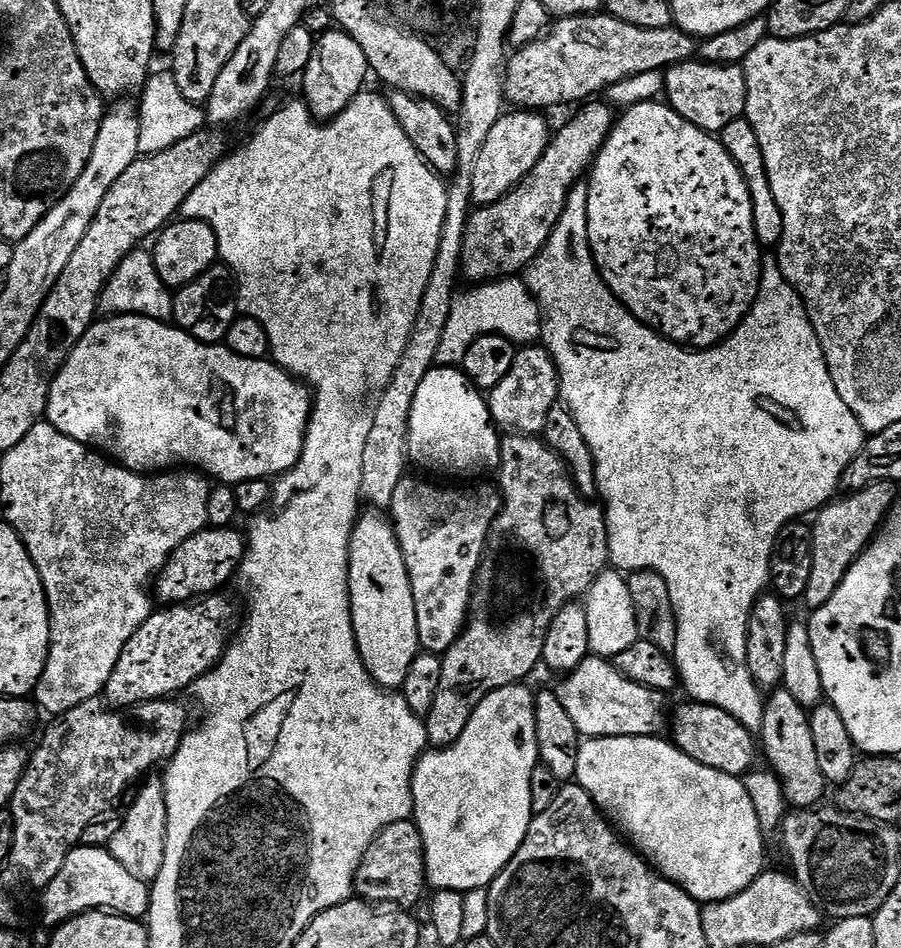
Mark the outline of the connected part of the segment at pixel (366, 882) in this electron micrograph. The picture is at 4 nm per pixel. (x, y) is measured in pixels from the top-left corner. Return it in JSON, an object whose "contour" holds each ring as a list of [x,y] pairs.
{"contour":[[[411,819],[386,826],[374,838],[358,866],[354,885],[355,895],[377,906],[408,906],[404,904],[414,903],[423,888],[426,888],[426,877],[424,843],[420,831]]]}

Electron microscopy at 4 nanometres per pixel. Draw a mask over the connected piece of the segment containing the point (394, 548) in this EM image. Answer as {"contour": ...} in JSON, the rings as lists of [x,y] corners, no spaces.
{"contour":[[[372,510],[366,512],[352,527],[348,551],[348,589],[352,599],[352,625],[356,635],[356,648],[360,652],[370,678],[374,678],[378,687],[400,690],[406,682],[410,662],[414,662],[414,658],[422,651],[418,638],[418,614],[414,610],[414,590],[408,577],[406,562],[396,537],[395,527],[385,517],[385,521],[380,517],[383,515]]]}

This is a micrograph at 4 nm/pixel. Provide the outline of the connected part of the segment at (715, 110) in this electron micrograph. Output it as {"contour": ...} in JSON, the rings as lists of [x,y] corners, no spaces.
{"contour":[[[693,58],[664,72],[663,95],[668,107],[704,132],[718,134],[730,126],[730,122],[741,119],[747,93],[744,69],[740,64],[705,64]]]}

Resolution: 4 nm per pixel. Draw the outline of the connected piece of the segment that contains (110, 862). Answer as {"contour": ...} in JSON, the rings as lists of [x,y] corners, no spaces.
{"contour":[[[77,846],[62,862],[62,870],[54,877],[47,888],[43,889],[45,929],[57,928],[74,918],[80,912],[107,910],[119,916],[144,918],[148,914],[150,899],[149,881],[134,878],[118,858],[114,858],[107,848],[86,848]]]}

